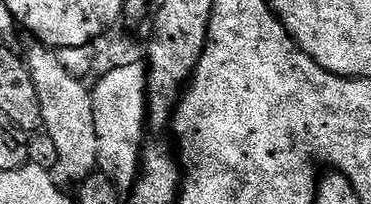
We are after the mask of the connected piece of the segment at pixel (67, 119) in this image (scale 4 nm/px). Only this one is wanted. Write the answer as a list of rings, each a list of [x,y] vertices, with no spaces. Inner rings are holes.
[[[41,43],[31,46],[30,50],[25,50],[24,60],[30,69],[32,83],[36,83],[36,95],[40,95],[42,129],[56,146],[60,173],[71,177],[71,182],[80,182],[98,169],[98,140],[91,90],[87,86],[85,89],[82,86],[85,84],[68,72],[64,63],[60,63],[57,52],[50,46]]]

